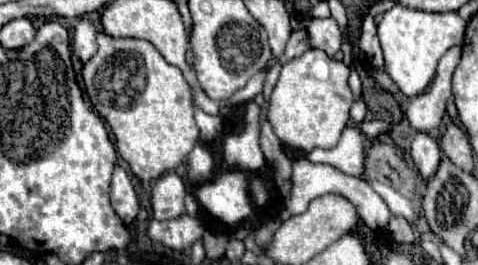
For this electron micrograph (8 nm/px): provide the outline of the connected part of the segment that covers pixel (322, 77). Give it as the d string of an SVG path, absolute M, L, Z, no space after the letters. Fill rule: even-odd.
M310 48L306 54L284 62L266 110L266 118L274 126L274 134L280 138L280 142L300 152L334 148L342 130L346 128L346 122L350 120L350 106L354 102L348 76L350 68L344 62L338 62L324 50L316 48Z

